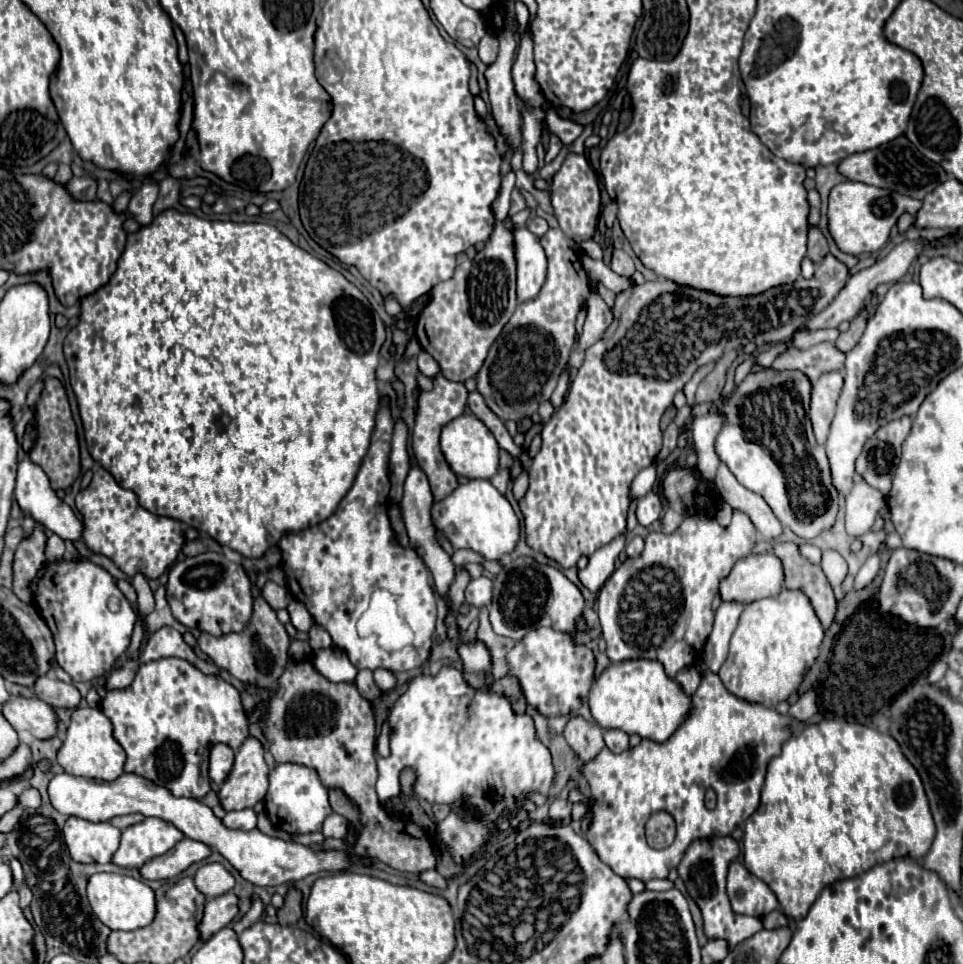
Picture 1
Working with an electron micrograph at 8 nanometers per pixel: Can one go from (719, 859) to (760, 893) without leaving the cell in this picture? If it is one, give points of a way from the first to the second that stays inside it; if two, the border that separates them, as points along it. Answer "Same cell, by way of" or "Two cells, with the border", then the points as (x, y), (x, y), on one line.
Two cells, with the border (740, 858), (735, 859), (730, 864), (727, 873), (727, 893), (731, 902), (732, 910), (736, 912), (736, 914), (755, 916), (756, 918), (761, 919)

